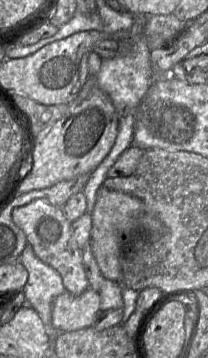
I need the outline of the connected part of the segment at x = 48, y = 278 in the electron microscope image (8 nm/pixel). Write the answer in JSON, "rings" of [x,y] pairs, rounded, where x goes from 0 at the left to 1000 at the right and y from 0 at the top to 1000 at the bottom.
{"rings":[[[139,682],[106,701],[91,726],[135,760],[135,782],[111,804],[130,852],[183,872],[255,955],[293,930],[250,908],[250,849],[279,824],[317,813],[298,774],[274,754],[192,726]]]}

